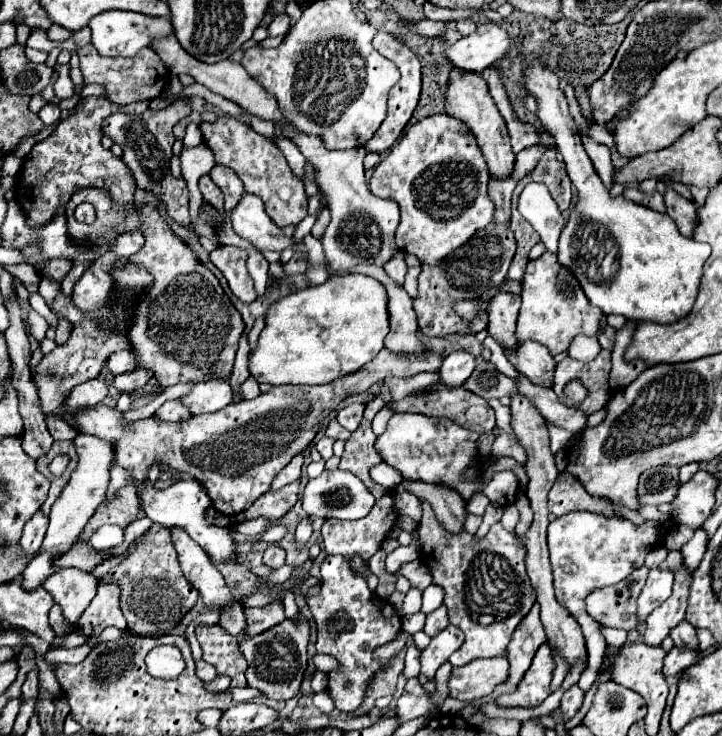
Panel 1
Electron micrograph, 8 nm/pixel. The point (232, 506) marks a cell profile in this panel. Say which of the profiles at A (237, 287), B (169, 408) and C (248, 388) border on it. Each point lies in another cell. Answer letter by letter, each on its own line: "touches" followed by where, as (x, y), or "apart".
A: apart
B: touches (170, 421)
C: touches (252, 398)

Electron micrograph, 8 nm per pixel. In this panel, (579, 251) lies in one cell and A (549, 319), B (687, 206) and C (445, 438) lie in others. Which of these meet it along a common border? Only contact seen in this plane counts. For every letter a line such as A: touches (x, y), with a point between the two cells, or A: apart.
A: touches (579, 285)
B: touches (677, 226)
C: apart

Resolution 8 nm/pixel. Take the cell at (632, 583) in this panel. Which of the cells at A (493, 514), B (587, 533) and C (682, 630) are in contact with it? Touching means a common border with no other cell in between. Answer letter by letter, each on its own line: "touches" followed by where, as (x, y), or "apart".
A: apart
B: touches (602, 588)
C: apart

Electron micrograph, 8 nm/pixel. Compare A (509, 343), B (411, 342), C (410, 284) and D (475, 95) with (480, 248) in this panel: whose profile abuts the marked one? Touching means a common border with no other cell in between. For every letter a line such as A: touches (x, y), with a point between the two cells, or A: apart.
A: touches (487, 314)
B: touches (415, 316)
C: touches (417, 282)
D: touches (510, 174)

